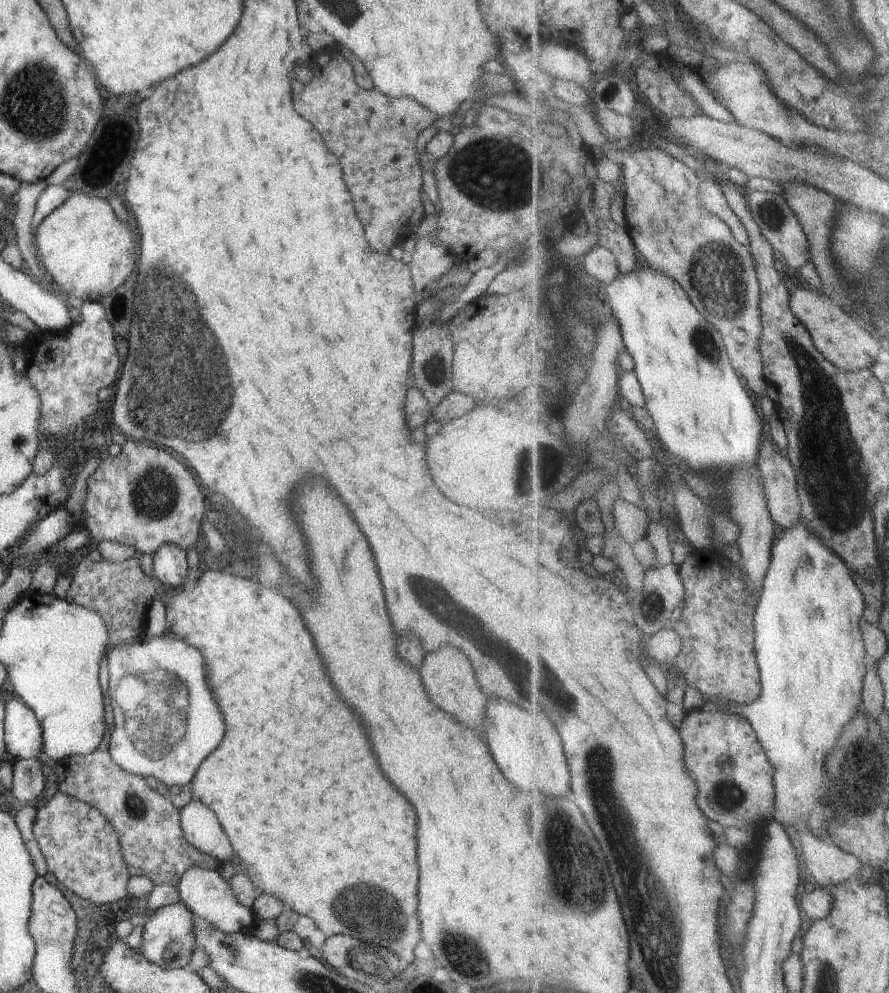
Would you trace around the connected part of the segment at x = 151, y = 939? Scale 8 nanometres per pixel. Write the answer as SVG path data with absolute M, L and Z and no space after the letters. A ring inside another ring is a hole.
M176 902L154 911L145 925L142 932L142 946L138 949L141 956L162 968L187 968L190 956L197 948L196 938L192 934L194 928L192 912L182 902Z

